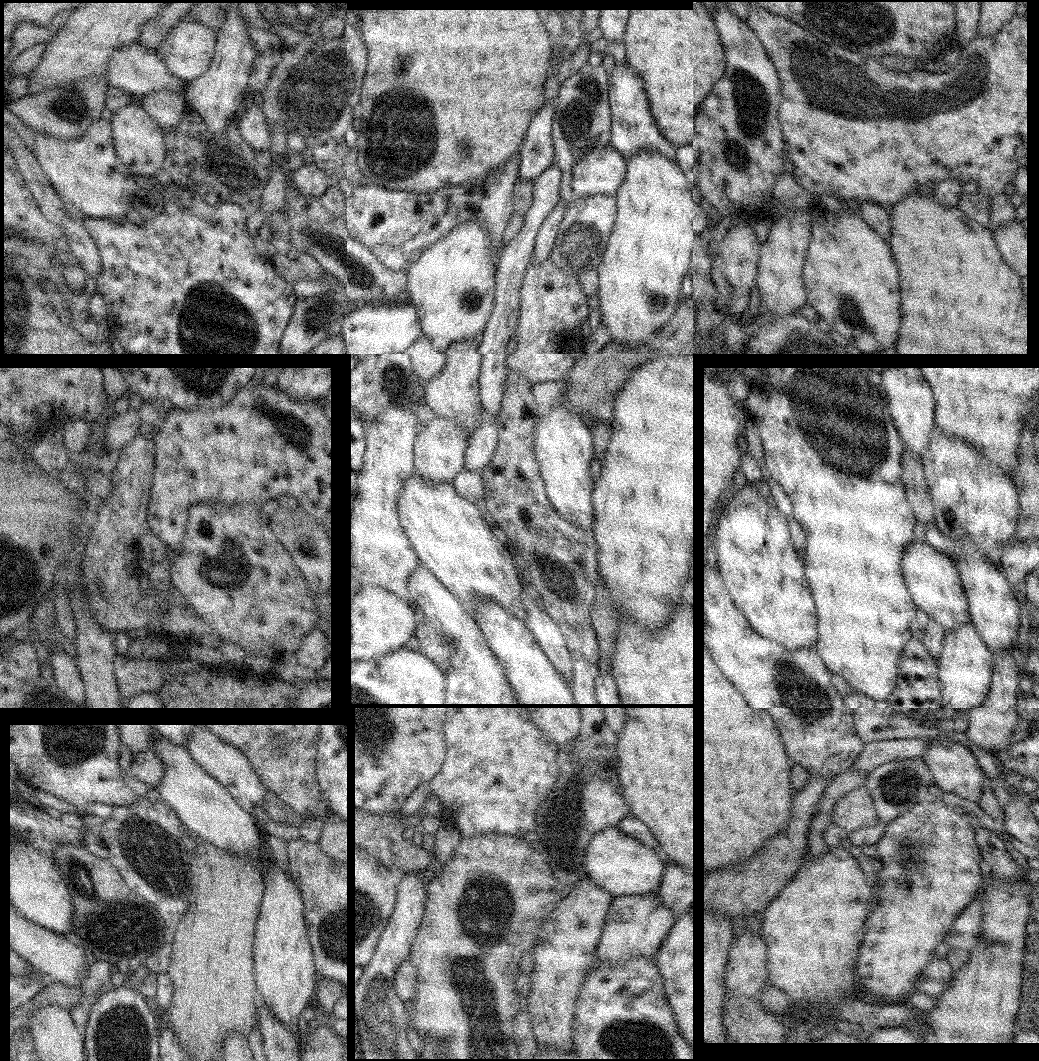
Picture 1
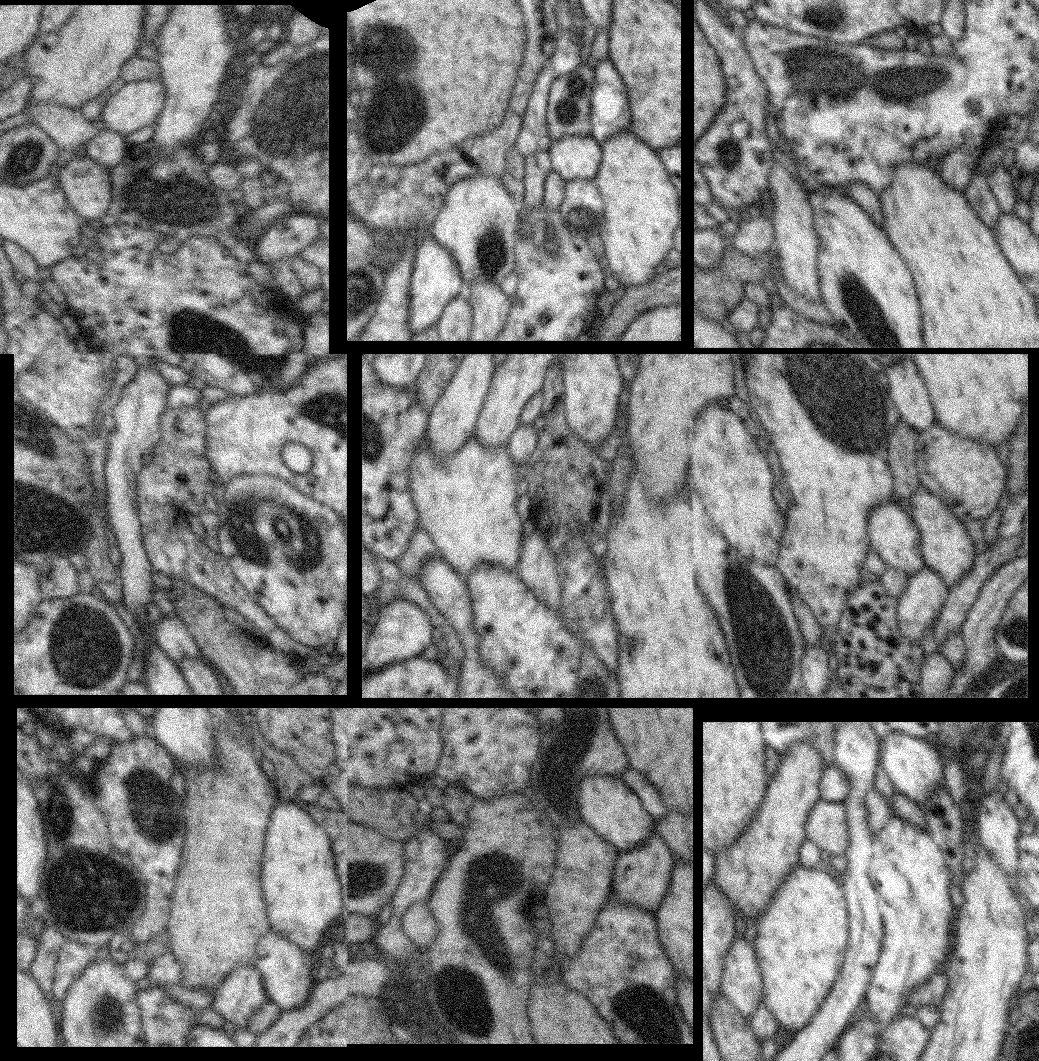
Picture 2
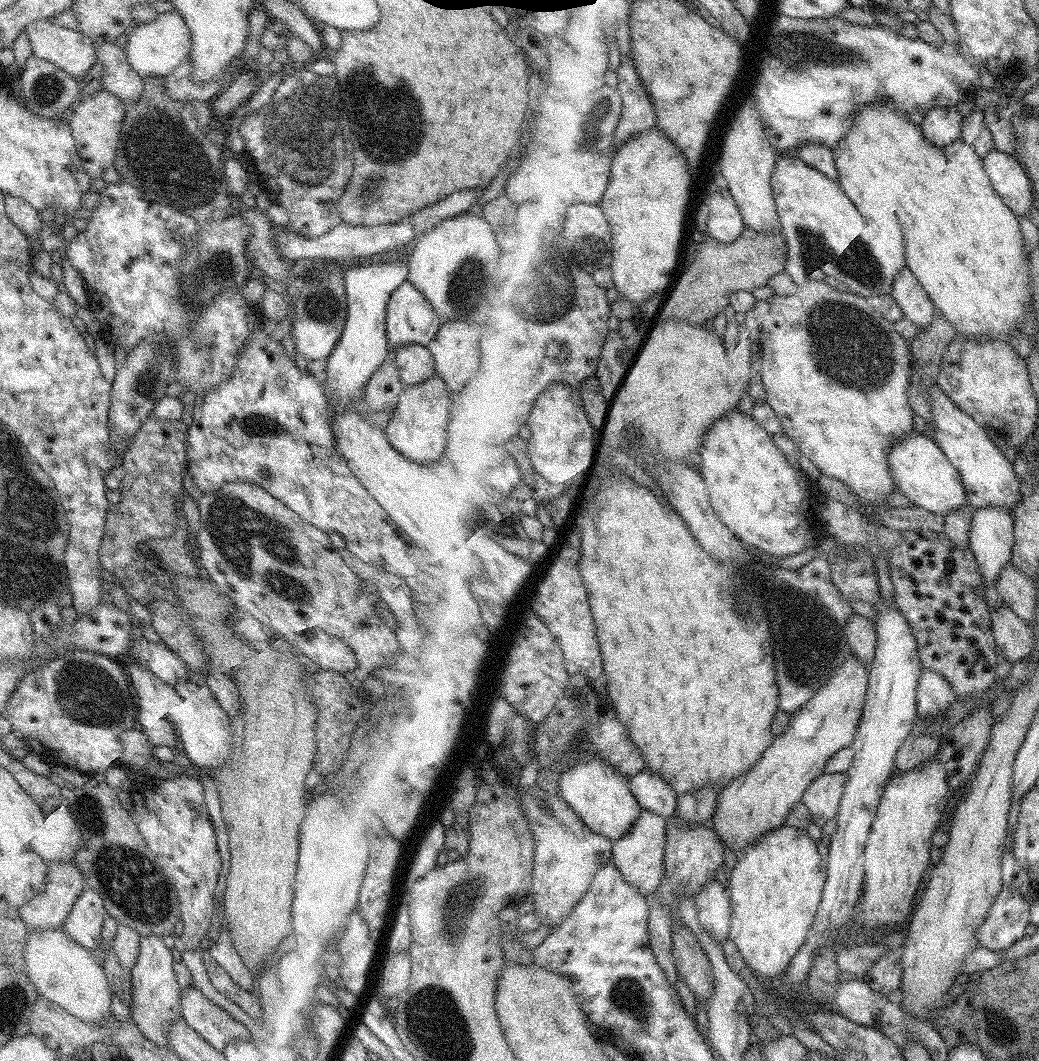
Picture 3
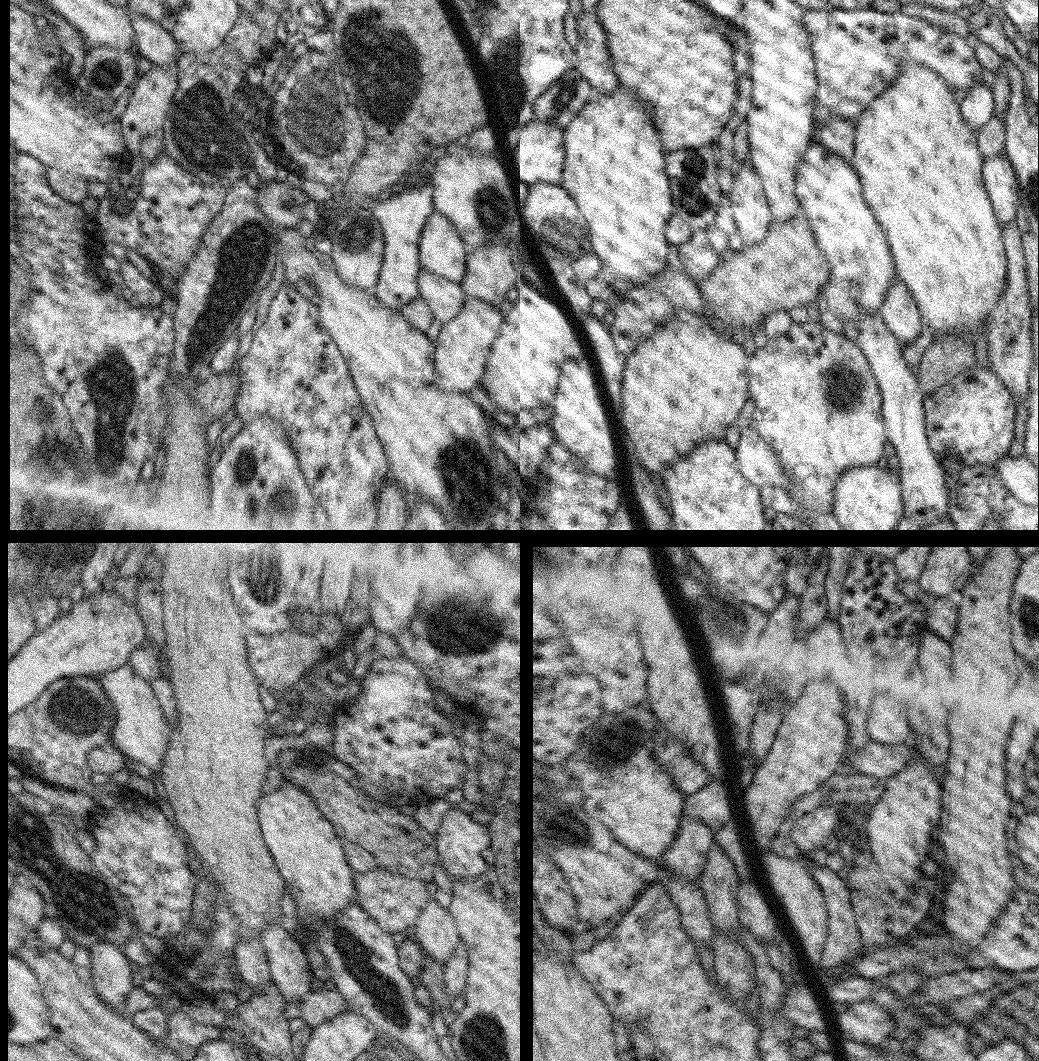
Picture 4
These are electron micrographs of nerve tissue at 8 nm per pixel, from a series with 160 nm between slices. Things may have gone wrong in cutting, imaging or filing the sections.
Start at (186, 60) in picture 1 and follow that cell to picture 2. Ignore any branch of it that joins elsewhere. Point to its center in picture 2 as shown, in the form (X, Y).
(132, 109)

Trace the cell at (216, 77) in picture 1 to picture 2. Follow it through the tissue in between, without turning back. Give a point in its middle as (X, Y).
(193, 58)

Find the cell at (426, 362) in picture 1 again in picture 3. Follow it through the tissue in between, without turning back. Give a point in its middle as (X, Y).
(415, 363)

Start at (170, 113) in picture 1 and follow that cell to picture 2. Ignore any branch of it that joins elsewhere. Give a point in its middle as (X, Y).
(108, 148)

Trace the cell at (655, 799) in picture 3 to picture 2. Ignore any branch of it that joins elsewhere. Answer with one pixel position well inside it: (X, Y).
(652, 804)

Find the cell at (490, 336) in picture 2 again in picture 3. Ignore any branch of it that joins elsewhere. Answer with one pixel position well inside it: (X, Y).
(454, 349)

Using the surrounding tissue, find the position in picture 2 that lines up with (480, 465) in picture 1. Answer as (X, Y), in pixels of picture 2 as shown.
(524, 432)

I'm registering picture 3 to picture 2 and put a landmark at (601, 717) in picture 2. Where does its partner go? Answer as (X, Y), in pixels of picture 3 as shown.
(603, 726)

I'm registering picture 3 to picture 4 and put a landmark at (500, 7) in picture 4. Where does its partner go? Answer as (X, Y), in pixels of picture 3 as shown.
(542, 43)

